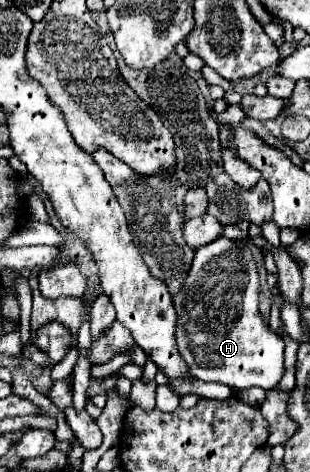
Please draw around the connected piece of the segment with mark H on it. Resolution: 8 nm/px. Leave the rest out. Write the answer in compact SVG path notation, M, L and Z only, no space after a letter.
M218 237L218 241L212 241L210 245L202 245L196 249L194 253L194 261L192 261L192 267L190 267L190 273L186 277L186 281L182 283L182 289L178 291L178 295L174 295L174 309L176 309L176 315L178 315L178 321L176 321L176 341L178 341L178 349L180 349L180 355L182 359L188 363L190 367L190 373L192 377L196 379L202 379L202 381L216 381L216 383L224 383L228 387L232 387L234 391L242 391L242 389L250 389L250 387L262 387L262 389L274 389L282 375L284 375L284 341L280 335L276 335L262 319L260 315L260 309L258 309L258 301L260 301L260 279L258 279L258 267L256 267L256 261L254 261L254 253L242 245L240 241L234 241L234 239L226 239L226 237Z

